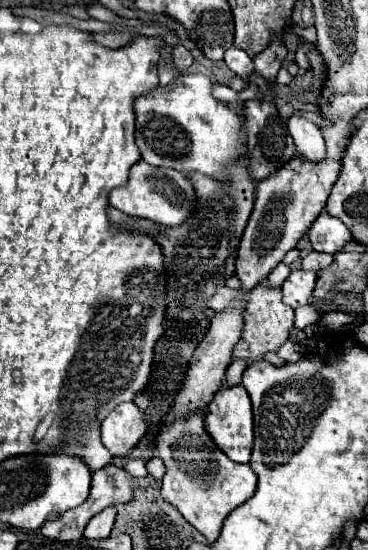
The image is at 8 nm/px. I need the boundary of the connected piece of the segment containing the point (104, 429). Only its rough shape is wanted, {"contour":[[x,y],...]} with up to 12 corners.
{"contour":[[133,402],[101,422],[101,440],[113,456],[139,442],[147,422]]}

